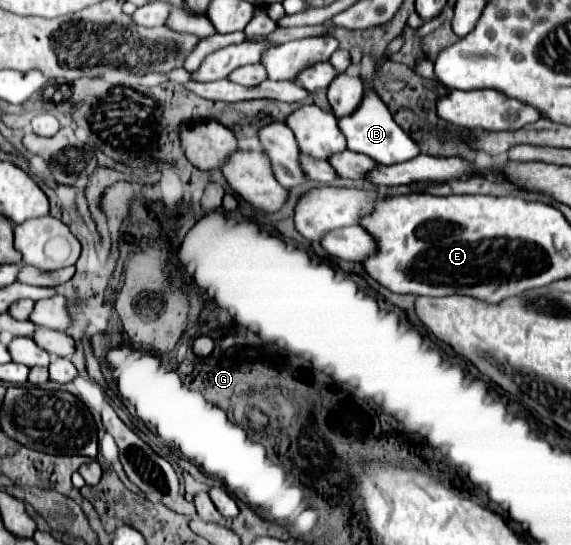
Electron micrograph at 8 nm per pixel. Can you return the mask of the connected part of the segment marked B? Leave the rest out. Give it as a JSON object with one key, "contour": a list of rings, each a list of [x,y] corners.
{"contour":[[[375,91],[365,93],[363,103],[355,111],[355,115],[347,115],[347,117],[339,119],[339,129],[343,131],[343,135],[347,139],[347,149],[369,155],[379,165],[403,163],[403,161],[409,161],[421,153],[419,145],[393,121],[385,103],[379,103],[379,97],[375,95]]]}

